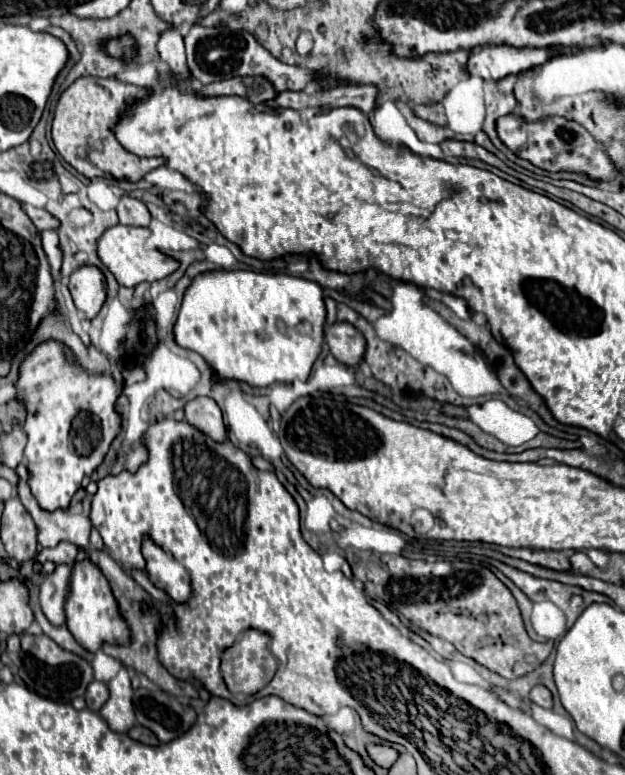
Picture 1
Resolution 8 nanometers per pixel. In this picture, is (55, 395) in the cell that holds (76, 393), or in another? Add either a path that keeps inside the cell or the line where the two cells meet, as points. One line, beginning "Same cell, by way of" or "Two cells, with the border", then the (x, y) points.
Same cell, by way of (72, 389)

